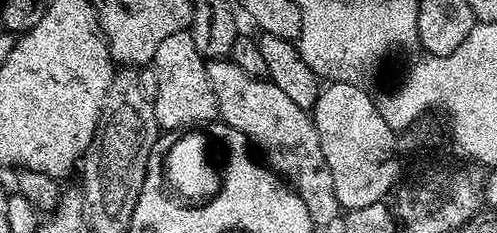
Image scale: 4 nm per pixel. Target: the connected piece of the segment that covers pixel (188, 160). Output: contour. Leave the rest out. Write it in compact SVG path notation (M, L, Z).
M209 122L207 124L193 124L191 128L181 131L179 135L175 131L163 131L157 137L157 146L153 152L153 156L157 158L160 165L162 165L164 174L160 185L158 185L157 192L166 192L166 204L170 210L186 210L198 209L206 206L209 202L214 202L215 198L222 192L223 186L227 181L227 176L222 172L218 172L218 162L224 156L224 148L227 145L224 141L221 129L216 129L215 123Z

